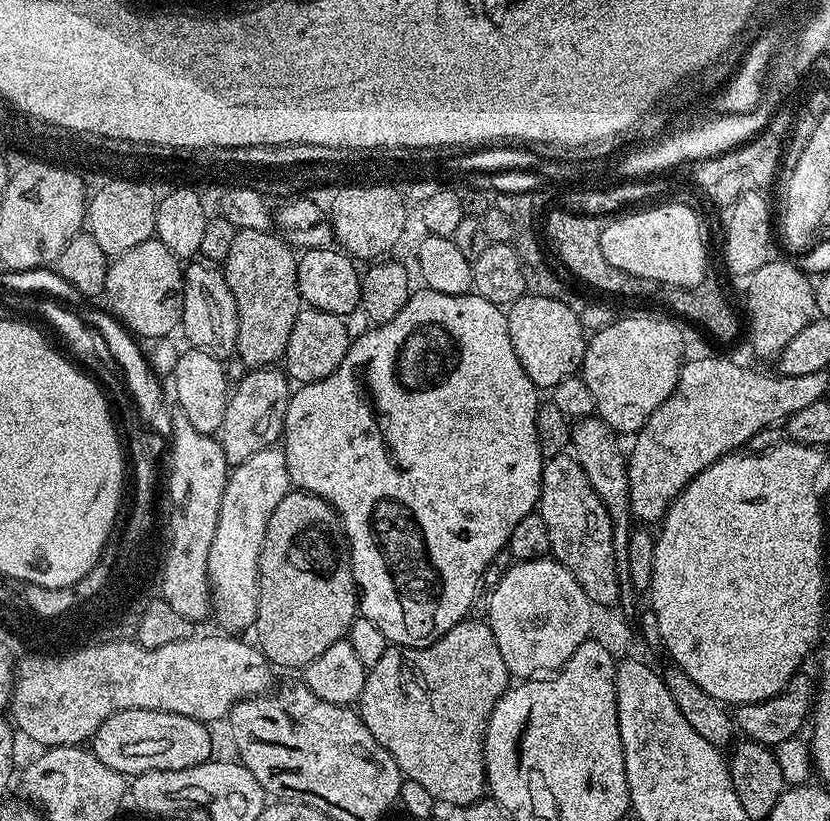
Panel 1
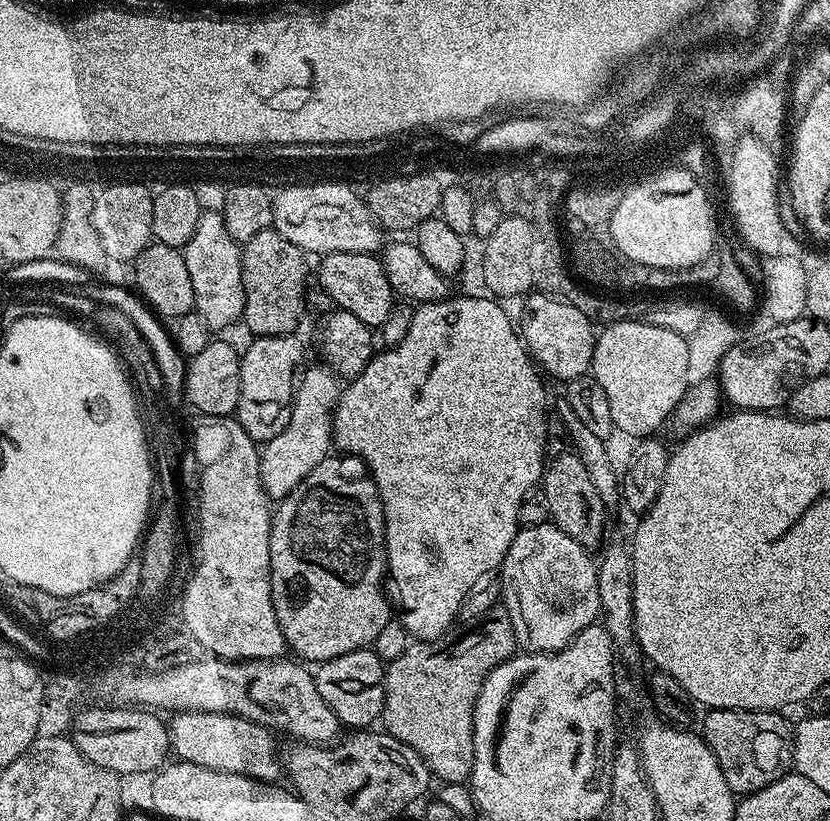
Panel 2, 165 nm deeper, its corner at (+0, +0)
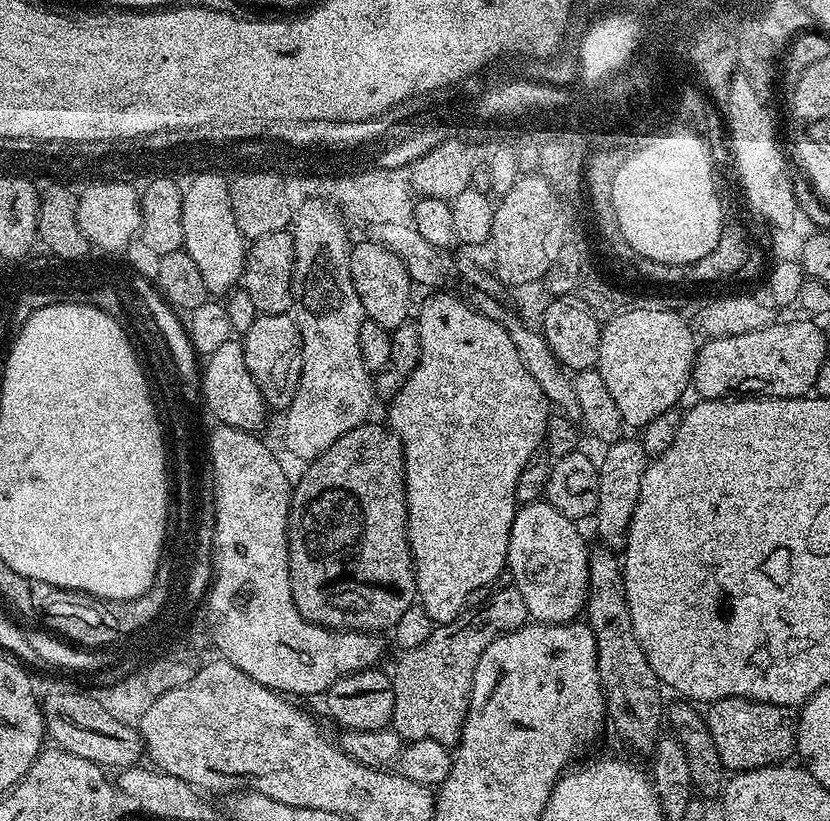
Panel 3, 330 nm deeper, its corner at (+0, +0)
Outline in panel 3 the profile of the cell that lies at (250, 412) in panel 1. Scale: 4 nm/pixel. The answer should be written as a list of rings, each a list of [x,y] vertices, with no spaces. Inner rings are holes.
[[[288,314],[257,315],[248,332],[243,333],[242,343],[246,366],[269,409],[286,410],[294,402],[302,374],[302,338],[295,319]]]

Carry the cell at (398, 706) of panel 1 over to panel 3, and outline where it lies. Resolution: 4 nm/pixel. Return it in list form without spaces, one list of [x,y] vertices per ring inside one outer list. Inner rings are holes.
[[[497,587],[489,600],[481,602],[477,608],[469,607],[454,617],[449,624],[433,627],[430,638],[422,642],[422,646],[407,649],[404,656],[396,664],[396,672],[391,673],[392,689],[394,690],[394,710],[392,711],[391,727],[395,728],[401,740],[433,740],[439,744],[455,745],[464,730],[464,720],[468,717],[468,703],[472,697],[474,670],[478,666],[478,658],[498,637],[513,632],[529,623],[530,617],[526,610],[526,602],[522,602],[522,594],[516,587]]]

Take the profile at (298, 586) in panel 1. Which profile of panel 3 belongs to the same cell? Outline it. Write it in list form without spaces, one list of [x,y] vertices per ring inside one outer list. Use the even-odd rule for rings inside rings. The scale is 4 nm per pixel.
[[[365,422],[354,430],[342,434],[330,450],[326,450],[307,465],[308,469],[300,476],[300,481],[295,481],[292,489],[292,504],[288,508],[288,569],[290,570],[290,590],[294,598],[294,606],[298,608],[298,614],[302,614],[304,620],[312,624],[321,624],[323,628],[347,630],[349,632],[383,633],[391,630],[402,618],[405,610],[417,603],[416,595],[416,567],[412,561],[412,551],[408,541],[408,503],[406,502],[406,490],[404,489],[404,447],[402,442],[391,428],[383,423],[372,424]]]

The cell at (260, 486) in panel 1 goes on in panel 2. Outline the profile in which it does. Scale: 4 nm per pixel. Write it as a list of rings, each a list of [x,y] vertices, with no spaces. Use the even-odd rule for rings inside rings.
[[[320,364],[305,367],[300,383],[296,385],[292,417],[286,422],[286,430],[267,441],[260,453],[260,480],[264,491],[276,502],[289,496],[294,486],[298,486],[298,482],[302,482],[302,478],[306,478],[306,474],[310,474],[310,470],[314,470],[314,466],[330,452],[330,421],[340,399],[342,380],[331,367]]]

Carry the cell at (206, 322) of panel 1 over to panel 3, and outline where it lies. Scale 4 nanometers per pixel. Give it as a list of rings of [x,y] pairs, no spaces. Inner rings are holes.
[[[197,171],[186,184],[182,198],[183,251],[194,258],[194,266],[202,273],[209,293],[227,293],[241,283],[246,259],[246,241],[234,222],[234,210],[230,206],[228,181],[219,171]]]

